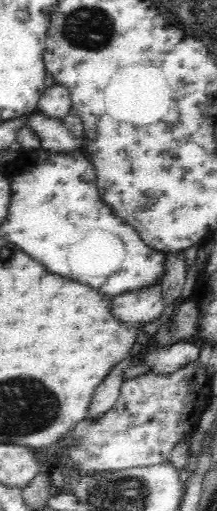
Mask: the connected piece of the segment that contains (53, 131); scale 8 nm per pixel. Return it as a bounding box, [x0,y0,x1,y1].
[20,110,80,153]

